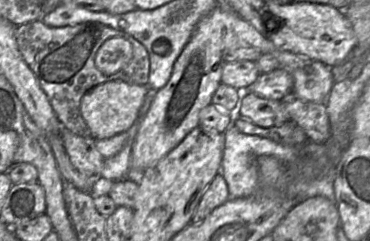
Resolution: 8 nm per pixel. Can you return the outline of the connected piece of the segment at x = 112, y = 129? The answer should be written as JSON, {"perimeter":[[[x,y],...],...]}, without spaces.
{"perimeter":[[[121,80],[105,82],[88,90],[81,99],[80,112],[89,128],[89,135],[98,140],[126,132],[137,119],[148,92],[146,85],[132,85]]]}

